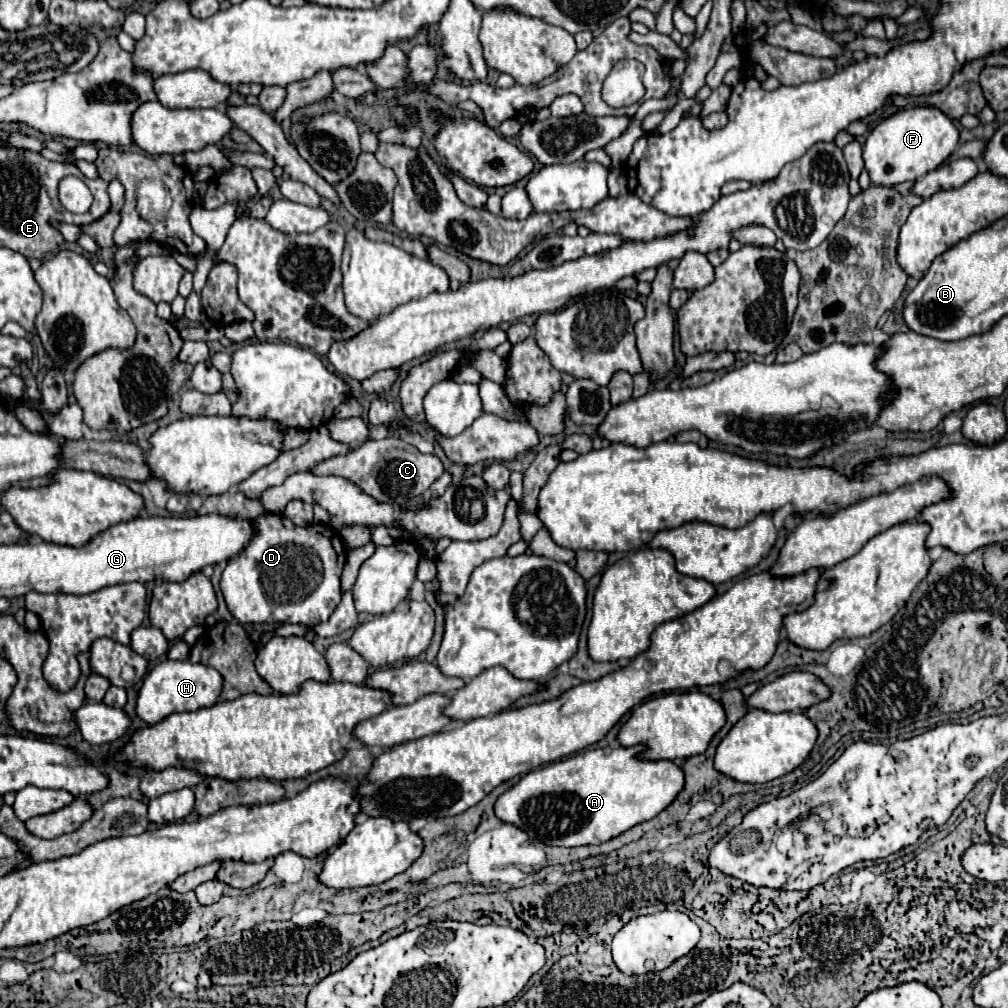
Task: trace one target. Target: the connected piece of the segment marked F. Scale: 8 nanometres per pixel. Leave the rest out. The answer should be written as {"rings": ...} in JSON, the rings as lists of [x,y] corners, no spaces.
{"rings":[[[916,106],[894,112],[876,124],[864,142],[864,164],[876,186],[894,186],[914,182],[930,170],[936,170],[958,146],[958,128],[944,112],[932,106]]]}

